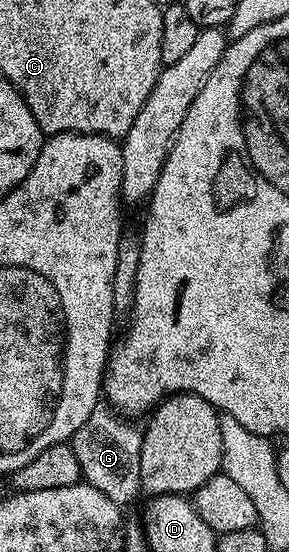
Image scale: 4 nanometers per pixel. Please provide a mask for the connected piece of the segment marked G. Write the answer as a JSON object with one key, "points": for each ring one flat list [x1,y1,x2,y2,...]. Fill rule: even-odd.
{"points":[[101,400,88,413,82,426,72,431,69,440,82,466,82,479,119,507,127,506,142,491,140,474,143,433,131,424,134,423,121,417,108,402]]}

